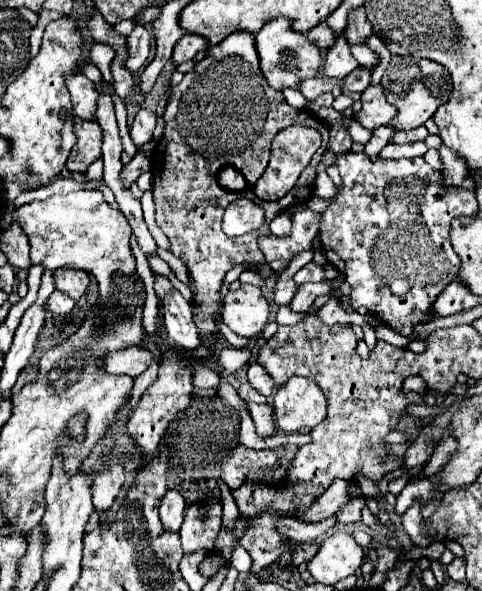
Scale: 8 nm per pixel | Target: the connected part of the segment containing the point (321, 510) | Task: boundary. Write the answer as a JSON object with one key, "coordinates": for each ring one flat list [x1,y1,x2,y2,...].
{"coordinates":[[335,480,317,500,317,504,313,504,313,508,309,508,309,512,305,512,305,516,301,516,301,522,321,522,329,516,333,516,343,504,347,504,351,498,347,496,347,490,351,488,351,482,347,480]]}

